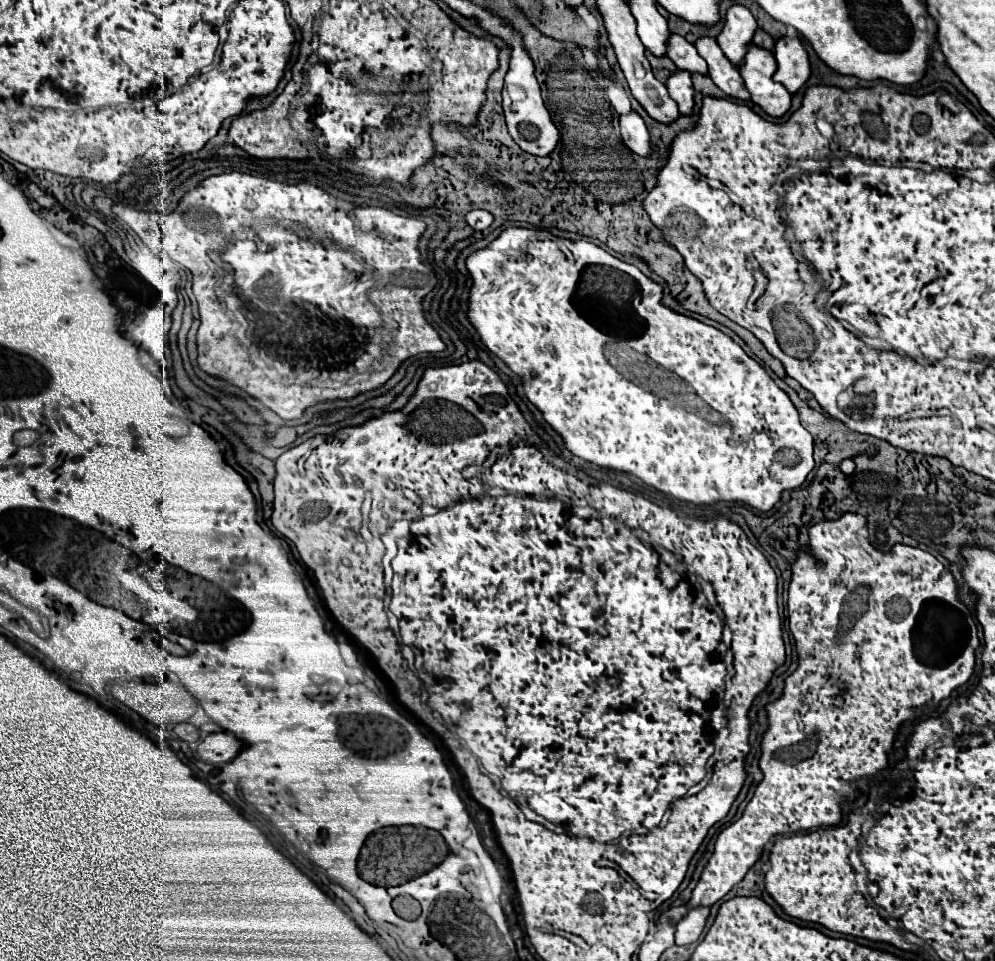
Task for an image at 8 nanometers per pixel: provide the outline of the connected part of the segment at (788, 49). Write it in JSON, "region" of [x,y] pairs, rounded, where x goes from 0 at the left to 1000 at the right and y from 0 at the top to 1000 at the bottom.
{"region":[[[785,39],[779,43],[779,61],[781,61],[781,74],[777,78],[779,84],[787,86],[793,97],[803,95],[807,86],[813,82],[813,61],[811,53],[807,51],[807,45],[803,39]]]}

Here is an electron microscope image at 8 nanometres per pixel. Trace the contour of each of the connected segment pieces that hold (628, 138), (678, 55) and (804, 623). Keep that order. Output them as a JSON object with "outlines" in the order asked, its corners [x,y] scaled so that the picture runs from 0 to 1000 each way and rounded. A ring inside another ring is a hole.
{"outlines":[[[[634,116],[628,120],[622,120],[622,132],[624,132],[624,143],[628,151],[640,159],[640,161],[652,161],[654,151],[652,151],[652,136],[644,124],[642,118]]],[[[674,34],[668,49],[670,49],[670,59],[682,72],[690,72],[692,76],[711,76],[709,61],[703,59],[698,47],[692,45],[688,39],[684,39],[680,34]]],[[[847,534],[841,542],[835,540],[827,540],[819,546],[813,548],[813,565],[809,571],[799,573],[799,584],[795,586],[795,607],[793,607],[793,625],[791,625],[791,634],[793,634],[793,646],[795,646],[795,659],[799,663],[799,671],[801,671],[801,682],[803,682],[803,694],[789,707],[789,717],[783,723],[783,727],[779,727],[777,732],[769,734],[771,740],[771,761],[767,763],[765,769],[765,790],[763,790],[763,800],[767,804],[767,811],[763,813],[757,831],[751,836],[749,846],[745,848],[745,852],[741,852],[739,856],[735,856],[731,863],[727,863],[719,875],[719,886],[713,894],[713,898],[709,900],[705,915],[701,919],[701,923],[696,925],[696,931],[692,935],[692,940],[684,942],[684,944],[676,944],[672,948],[672,952],[682,958],[686,952],[692,950],[692,946],[698,944],[715,944],[717,940],[721,940],[723,935],[727,935],[737,921],[741,921],[749,908],[759,900],[759,896],[765,892],[767,881],[775,875],[777,869],[785,869],[785,867],[801,867],[801,865],[821,865],[827,861],[835,861],[845,856],[847,850],[847,840],[855,838],[861,834],[861,829],[865,827],[865,823],[859,819],[859,813],[867,806],[881,806],[887,800],[893,798],[893,786],[897,784],[897,775],[904,763],[904,757],[908,754],[908,750],[920,748],[922,746],[922,736],[934,736],[934,738],[942,738],[942,734],[956,725],[956,721],[966,715],[968,711],[972,711],[972,707],[978,702],[980,696],[980,675],[984,673],[984,663],[982,663],[982,646],[980,646],[980,638],[964,623],[964,611],[962,605],[958,600],[958,596],[934,573],[928,573],[924,569],[916,569],[916,567],[908,567],[902,565],[897,567],[897,571],[887,573],[883,569],[879,569],[869,557],[865,557],[865,550],[871,548],[871,538],[865,534]],[[859,677],[865,680],[865,686],[859,688]],[[845,711],[853,713],[853,721],[847,723],[845,719]]]]}

